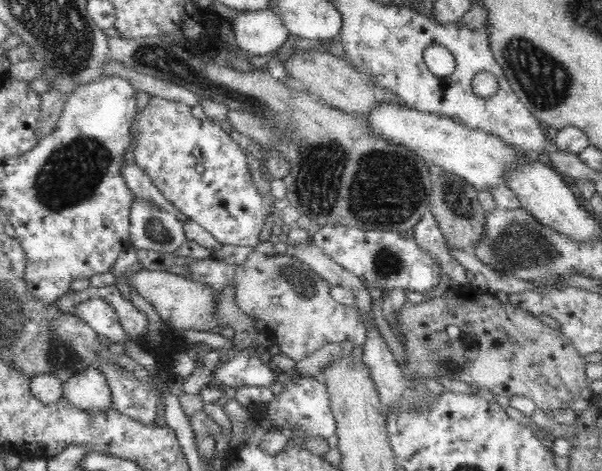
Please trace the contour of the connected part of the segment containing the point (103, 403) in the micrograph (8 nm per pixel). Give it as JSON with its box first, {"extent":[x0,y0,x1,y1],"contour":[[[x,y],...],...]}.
{"extent":[63,367,113,411],"contour":[[[95,367],[63,382],[63,401],[84,411],[108,411],[113,407],[109,383]]]}

